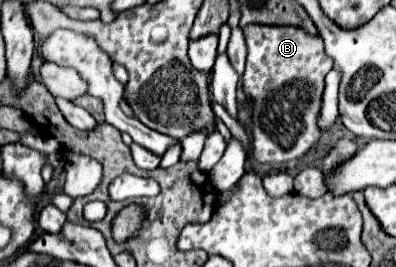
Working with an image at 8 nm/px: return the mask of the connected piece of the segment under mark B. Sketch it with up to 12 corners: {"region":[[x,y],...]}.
{"region":[[251,23],[253,157],[301,159],[333,59],[303,27]]}

